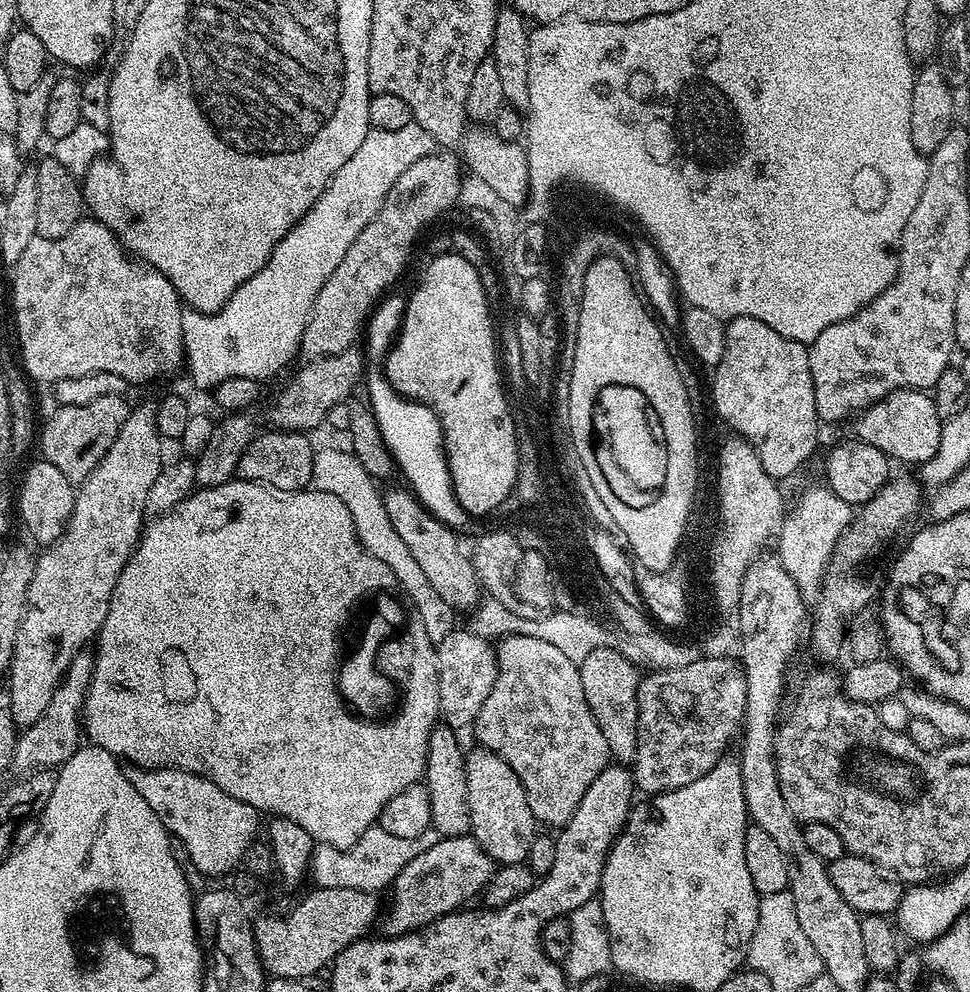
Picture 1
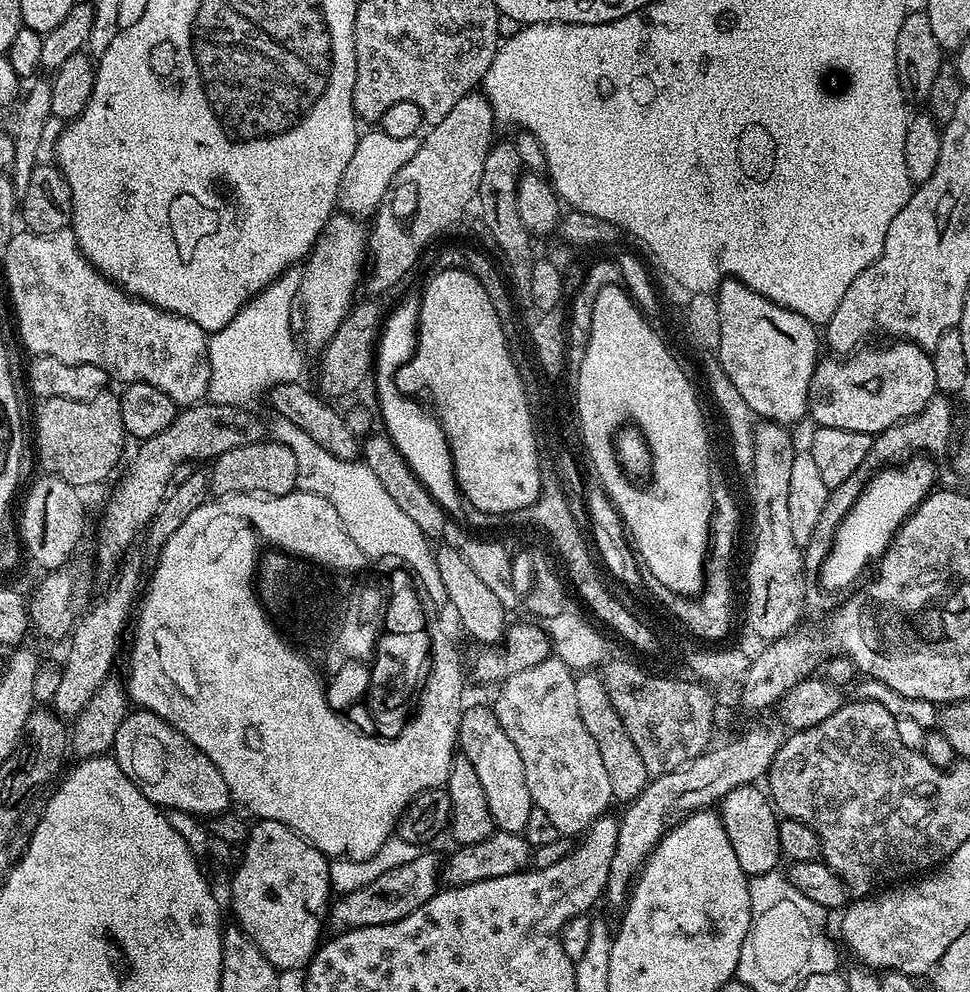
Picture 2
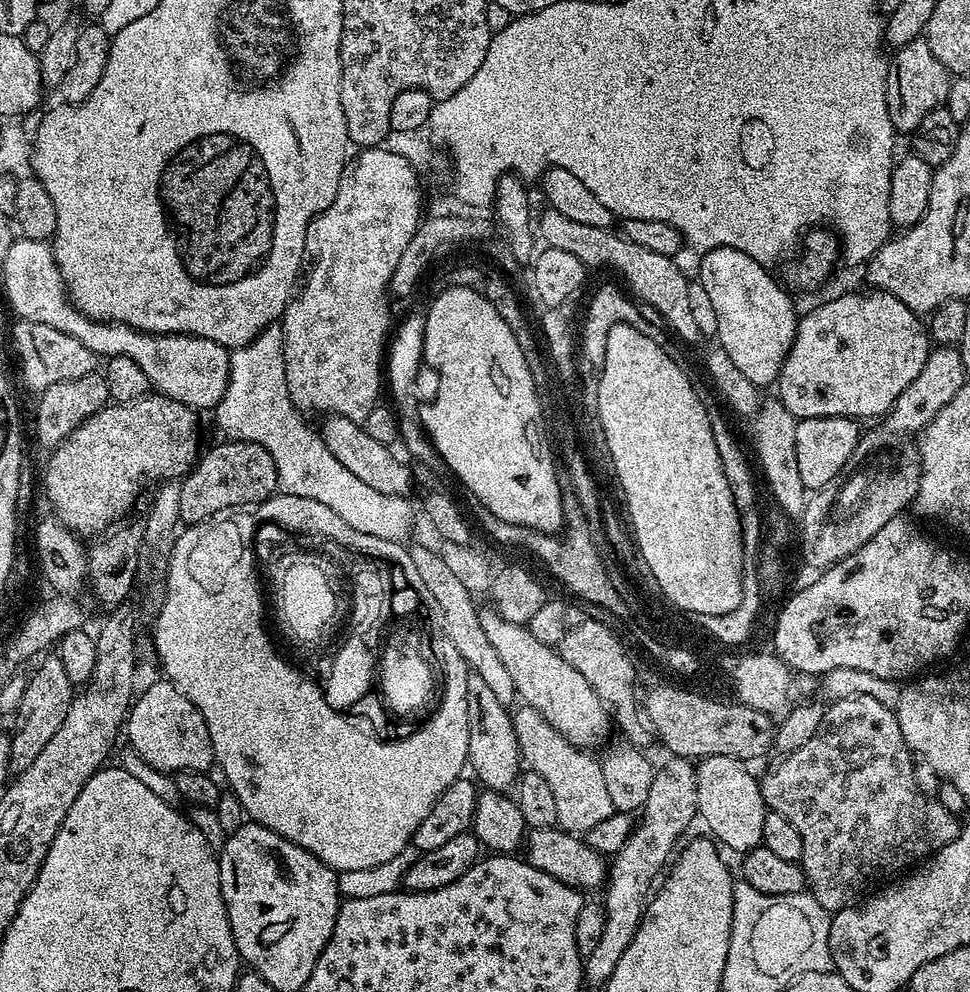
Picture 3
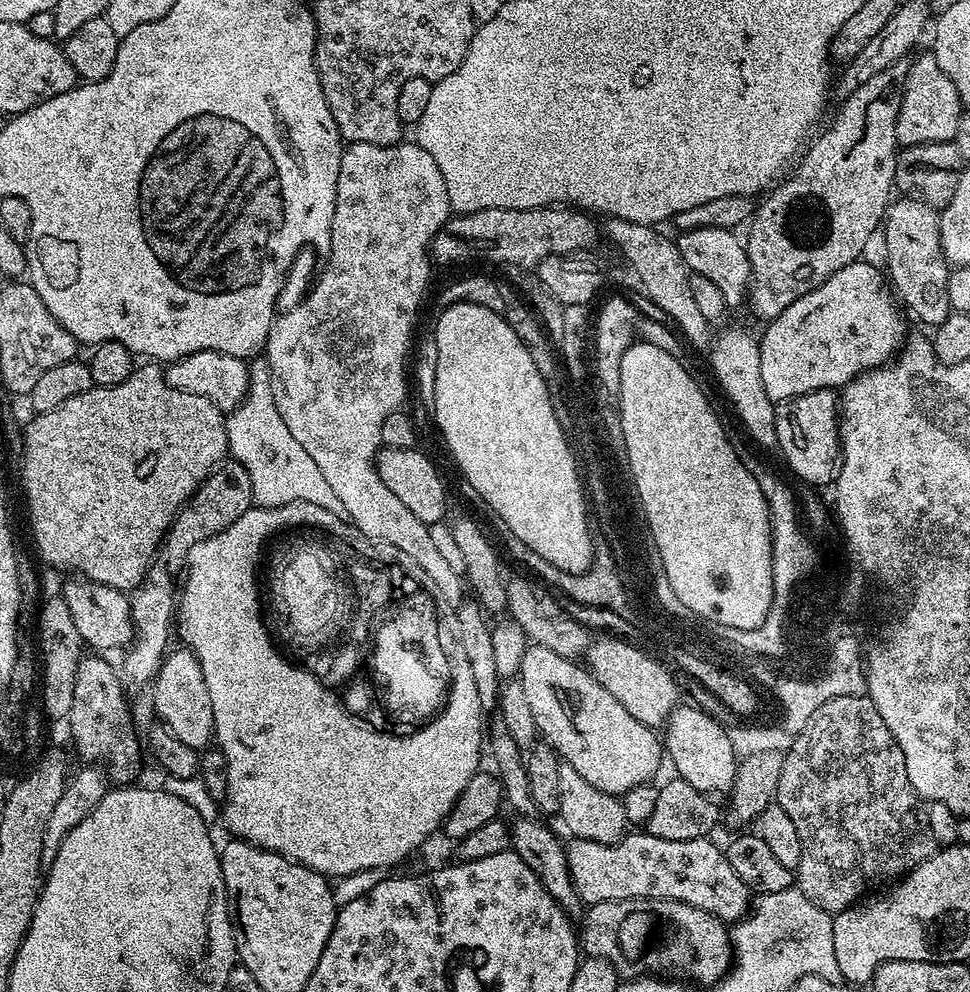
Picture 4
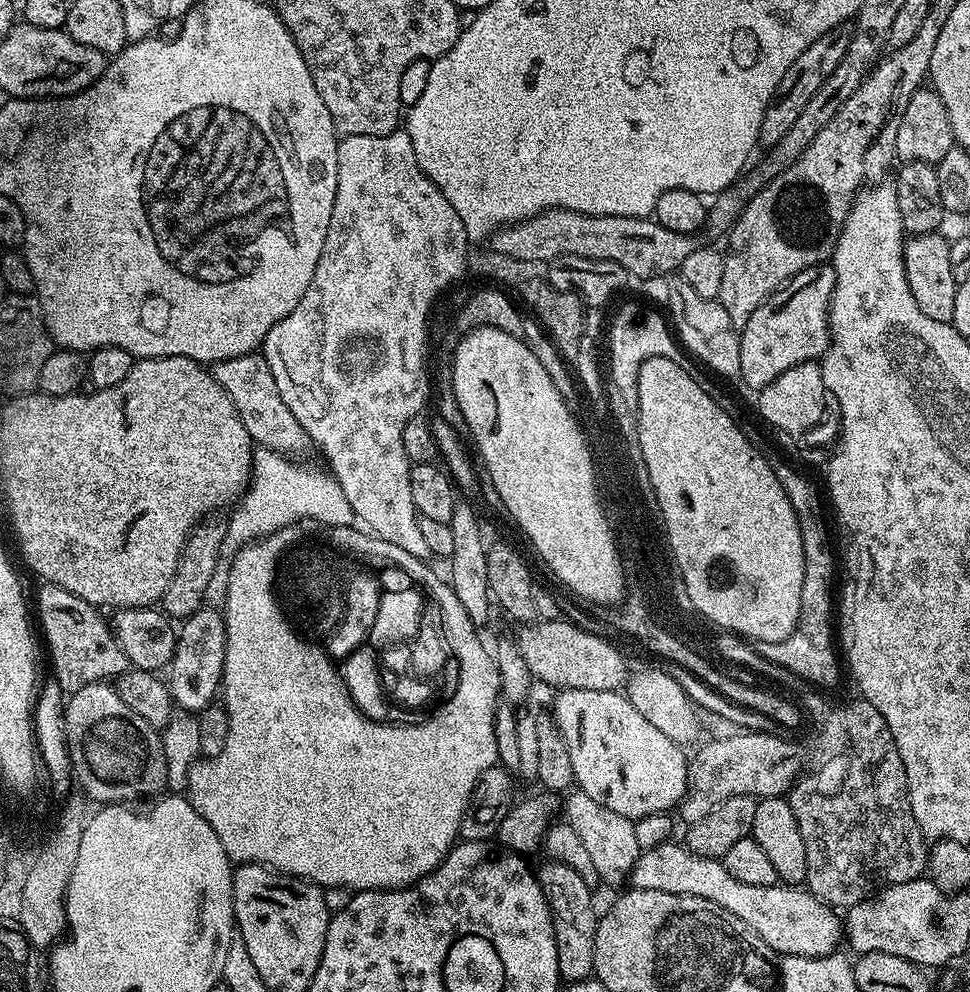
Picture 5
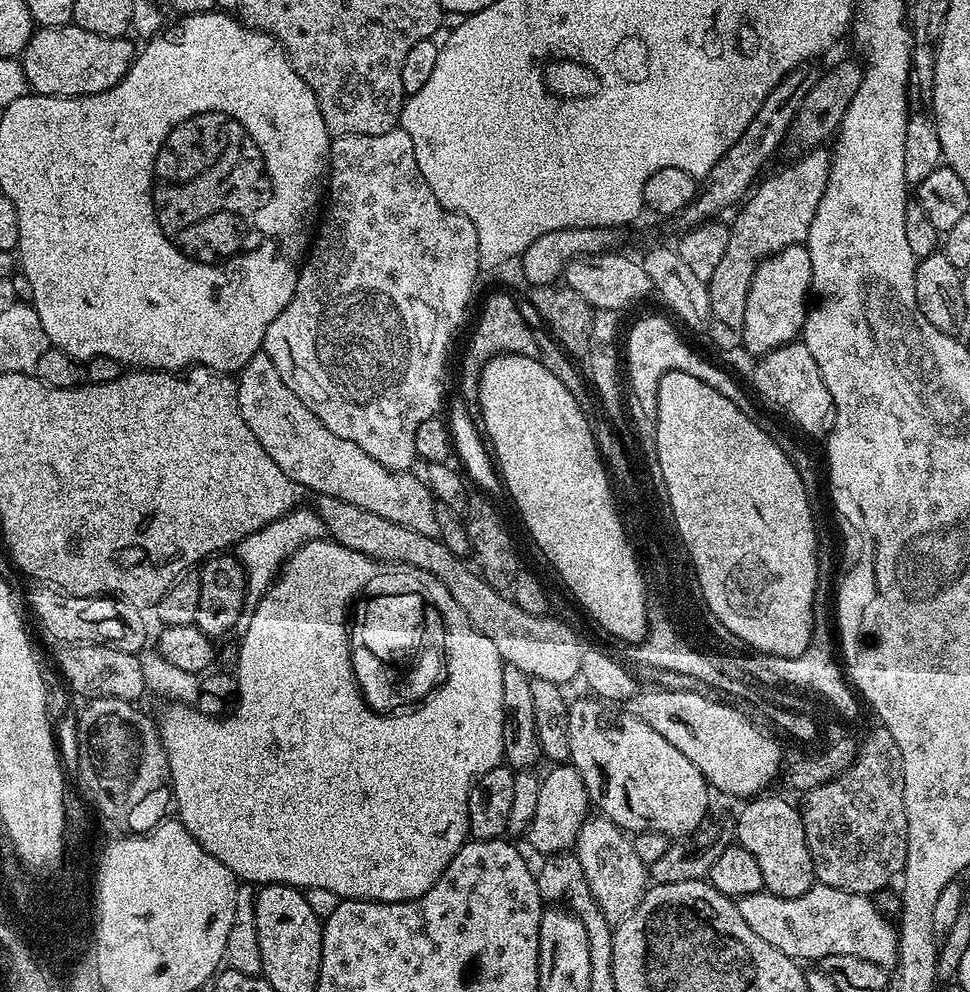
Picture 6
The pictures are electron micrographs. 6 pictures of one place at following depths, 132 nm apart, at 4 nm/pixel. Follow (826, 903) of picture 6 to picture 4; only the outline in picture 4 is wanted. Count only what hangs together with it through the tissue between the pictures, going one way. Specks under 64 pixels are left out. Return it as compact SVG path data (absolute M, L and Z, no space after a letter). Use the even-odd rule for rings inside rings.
M632 830L621 836L615 844L603 844L602 842L590 842L589 840L577 840L575 838L569 839L564 854L566 862L570 866L570 878L574 882L574 890L578 890L581 901L588 906L603 900L677 900L678 902L686 902L690 906L698 906L698 910L706 910L725 922L739 922L750 911L750 890L746 886L746 882L742 882L742 878L738 878L738 874L734 874L734 866L730 866L725 849L721 845L719 848L712 841L712 838L694 838L686 842L670 842L666 838L654 838L647 830Z

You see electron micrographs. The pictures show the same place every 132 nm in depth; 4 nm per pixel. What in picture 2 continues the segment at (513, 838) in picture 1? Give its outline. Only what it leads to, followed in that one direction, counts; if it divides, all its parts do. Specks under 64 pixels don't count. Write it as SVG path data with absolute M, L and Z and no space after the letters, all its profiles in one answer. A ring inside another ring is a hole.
M476 704L473 708L463 709L458 748L463 756L470 758L470 766L474 774L478 774L482 794L486 794L486 806L490 806L493 825L501 832L523 833L526 820L534 807L530 789L526 787L526 770L514 742L510 742L506 730L502 730L491 707L483 708Z

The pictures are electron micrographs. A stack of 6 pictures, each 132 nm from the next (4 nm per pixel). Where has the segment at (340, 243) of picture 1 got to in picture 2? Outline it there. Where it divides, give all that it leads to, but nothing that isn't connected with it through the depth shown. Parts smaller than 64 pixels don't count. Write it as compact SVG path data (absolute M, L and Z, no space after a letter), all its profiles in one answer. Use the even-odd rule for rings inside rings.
M379 130L368 132L370 133L366 135L363 133L357 139L354 154L347 163L346 174L343 175L343 181L340 183L339 205L345 213L354 216L375 211L394 174L414 156L419 144L417 137L391 138ZM289 270L287 272L283 272L276 279L276 281L274 281L268 288L264 288L257 294L257 296L253 296L252 299L249 300L248 303L244 305L244 308L241 310L241 312L239 312L238 315L234 319L232 319L232 321L230 321L230 323L227 324L227 326L225 326L222 330L218 330L217 332L213 332L213 333L211 333L211 335L209 335L209 337L208 337L208 357L210 358L210 386L208 387L207 399L209 401L211 401L211 403L214 403L214 404L238 404L241 406L248 406L248 405L251 405L251 403L250 403L251 400L256 400L259 398L259 396L261 399L261 397L263 397L265 394L267 394L271 390L272 387L278 386L279 383L290 383L292 381L299 381L301 379L302 375L300 375L300 371L302 371L304 368L304 356L302 353L300 353L301 345L298 343L298 340L297 340L298 345L296 345L296 340L294 337L292 337L292 304L293 304L293 308L294 308L294 305L297 303L298 297L300 295L300 277L301 277L301 273L296 270Z

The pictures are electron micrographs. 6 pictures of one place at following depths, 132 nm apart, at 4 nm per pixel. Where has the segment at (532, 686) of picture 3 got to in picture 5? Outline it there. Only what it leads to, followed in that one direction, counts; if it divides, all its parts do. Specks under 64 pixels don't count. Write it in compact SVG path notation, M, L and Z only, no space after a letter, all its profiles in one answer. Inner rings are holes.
M565 688L555 696L550 715L565 740L579 791L630 821L646 814L671 813L679 805L688 789L689 757L681 745L642 718L623 691Z

